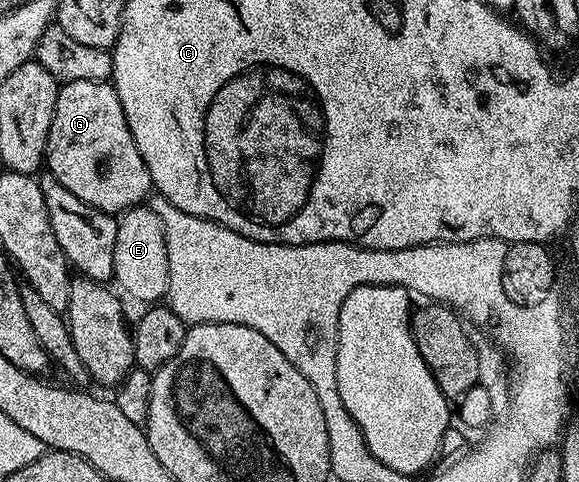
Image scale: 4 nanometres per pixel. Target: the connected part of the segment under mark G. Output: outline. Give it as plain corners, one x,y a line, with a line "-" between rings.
74,80
59,87
48,133
46,170
56,177
62,188
70,188
78,200
113,216
141,205
149,197
148,190
153,189
150,172
138,152
138,144
134,144
134,136
130,136
122,104
111,81

